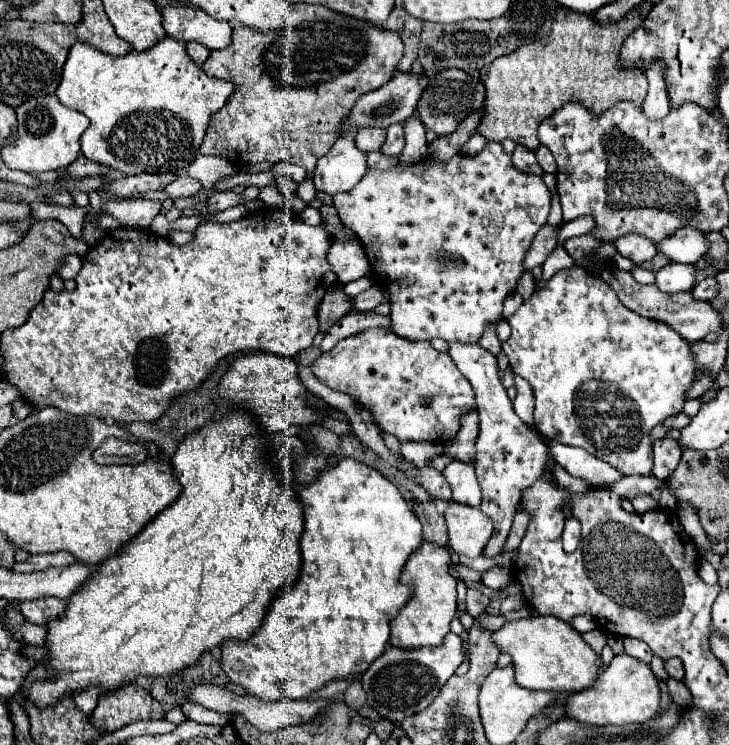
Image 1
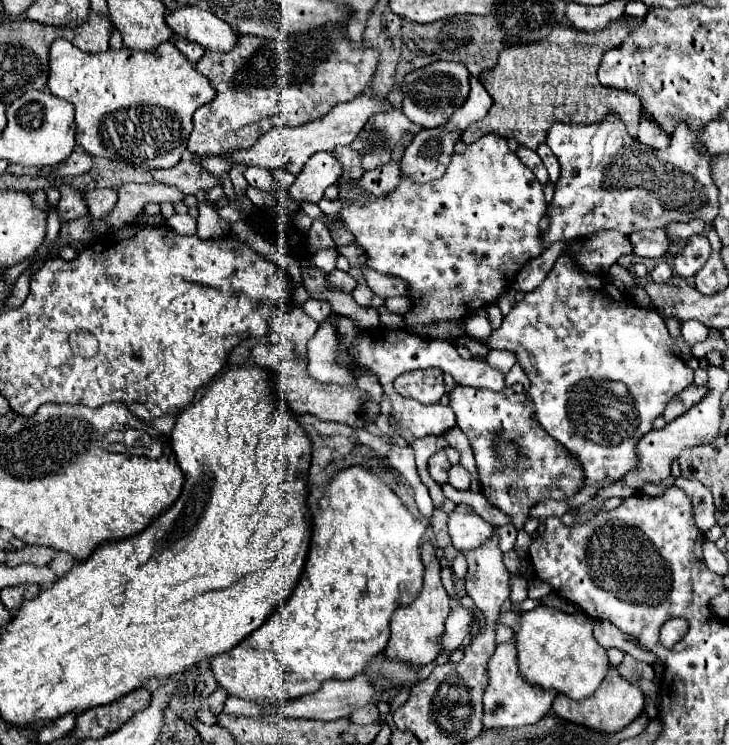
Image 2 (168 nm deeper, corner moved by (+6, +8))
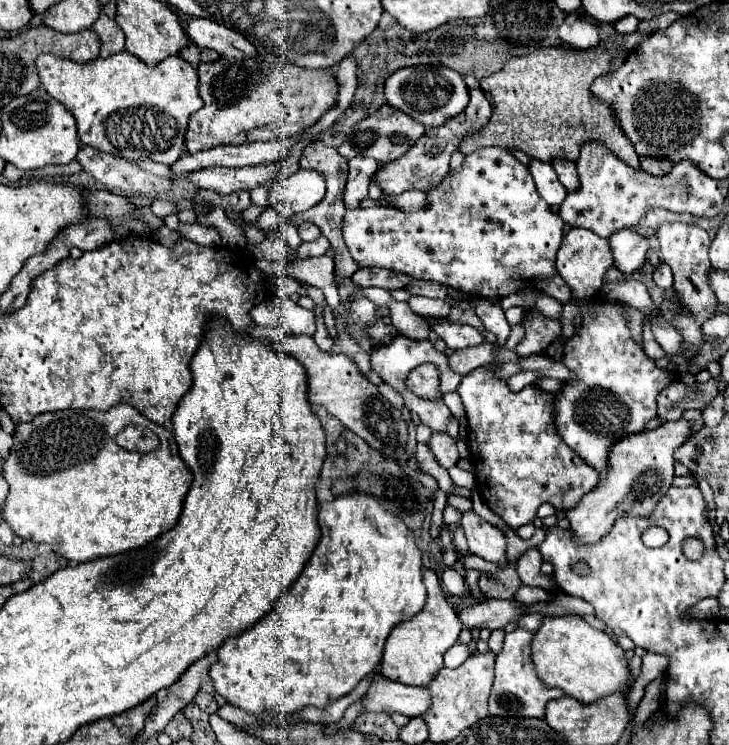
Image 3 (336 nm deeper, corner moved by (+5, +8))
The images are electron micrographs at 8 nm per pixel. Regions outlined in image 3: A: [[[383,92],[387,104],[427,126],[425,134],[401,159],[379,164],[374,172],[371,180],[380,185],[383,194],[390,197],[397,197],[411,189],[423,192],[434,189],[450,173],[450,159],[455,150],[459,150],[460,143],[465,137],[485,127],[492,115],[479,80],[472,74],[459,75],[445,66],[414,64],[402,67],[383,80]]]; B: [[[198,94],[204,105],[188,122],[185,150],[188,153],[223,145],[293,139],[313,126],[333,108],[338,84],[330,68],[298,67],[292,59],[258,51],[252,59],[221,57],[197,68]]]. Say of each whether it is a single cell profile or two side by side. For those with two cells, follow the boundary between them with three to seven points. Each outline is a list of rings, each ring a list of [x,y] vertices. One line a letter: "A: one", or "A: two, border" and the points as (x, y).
A: two, border (464, 76), (463, 81), (468, 91), (466, 106), (459, 114), (437, 126), (427, 128)
B: one

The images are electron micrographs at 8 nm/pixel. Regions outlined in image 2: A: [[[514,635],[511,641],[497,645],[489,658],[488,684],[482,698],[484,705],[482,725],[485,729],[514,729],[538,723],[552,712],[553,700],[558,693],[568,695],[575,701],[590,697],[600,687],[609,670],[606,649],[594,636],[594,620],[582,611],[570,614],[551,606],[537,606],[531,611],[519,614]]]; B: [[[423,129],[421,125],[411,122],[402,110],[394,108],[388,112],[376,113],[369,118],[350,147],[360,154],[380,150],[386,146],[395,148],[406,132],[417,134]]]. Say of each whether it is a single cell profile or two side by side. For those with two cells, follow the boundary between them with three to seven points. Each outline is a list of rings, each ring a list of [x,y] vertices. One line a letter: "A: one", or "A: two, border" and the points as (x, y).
A: two, border (512, 639), (516, 649), (519, 674), (526, 681), (558, 692)
B: one

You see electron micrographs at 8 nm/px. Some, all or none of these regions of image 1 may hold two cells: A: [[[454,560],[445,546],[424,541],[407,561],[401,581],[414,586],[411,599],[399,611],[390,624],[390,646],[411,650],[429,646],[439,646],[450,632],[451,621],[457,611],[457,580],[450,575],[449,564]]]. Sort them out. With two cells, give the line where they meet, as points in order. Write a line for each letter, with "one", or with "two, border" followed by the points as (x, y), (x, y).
A: one

